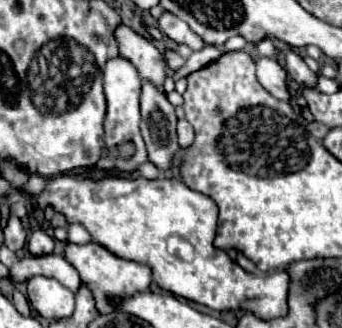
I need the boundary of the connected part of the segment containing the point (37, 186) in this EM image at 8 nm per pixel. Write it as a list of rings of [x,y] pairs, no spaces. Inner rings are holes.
[[[30,174],[30,180],[28,180],[28,184],[26,184],[26,192],[30,192],[30,194],[38,196],[40,192],[44,192],[46,184],[48,184],[48,180],[46,180],[46,178],[36,176],[36,174]]]

